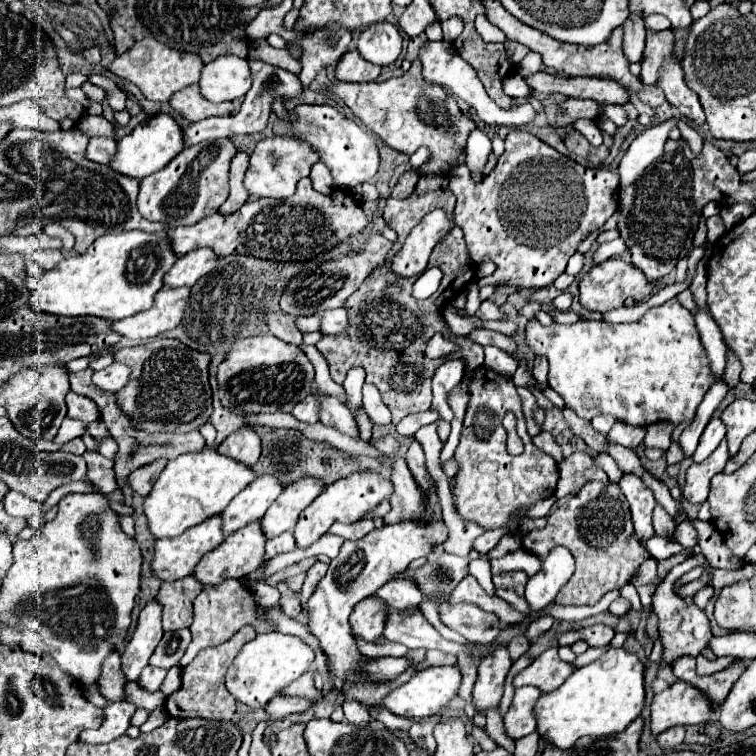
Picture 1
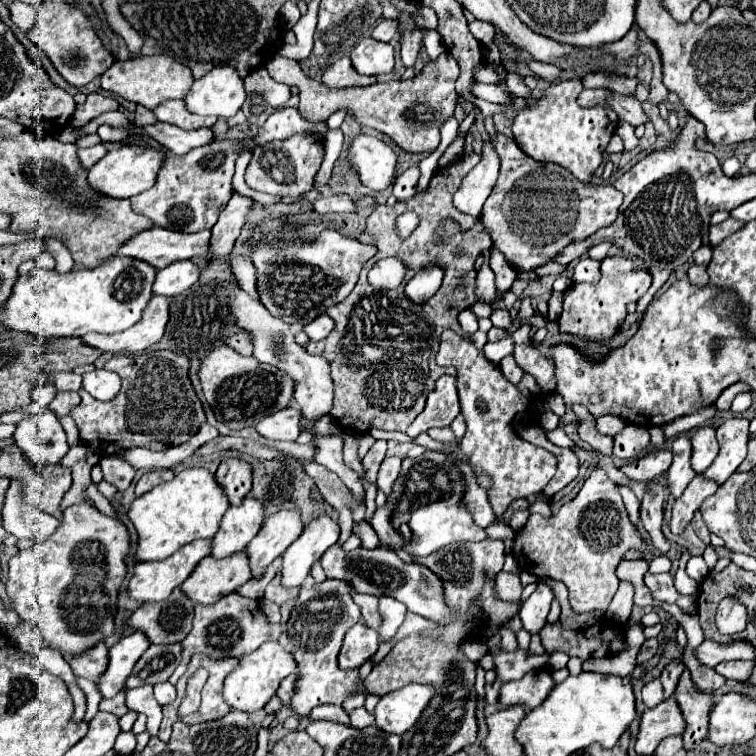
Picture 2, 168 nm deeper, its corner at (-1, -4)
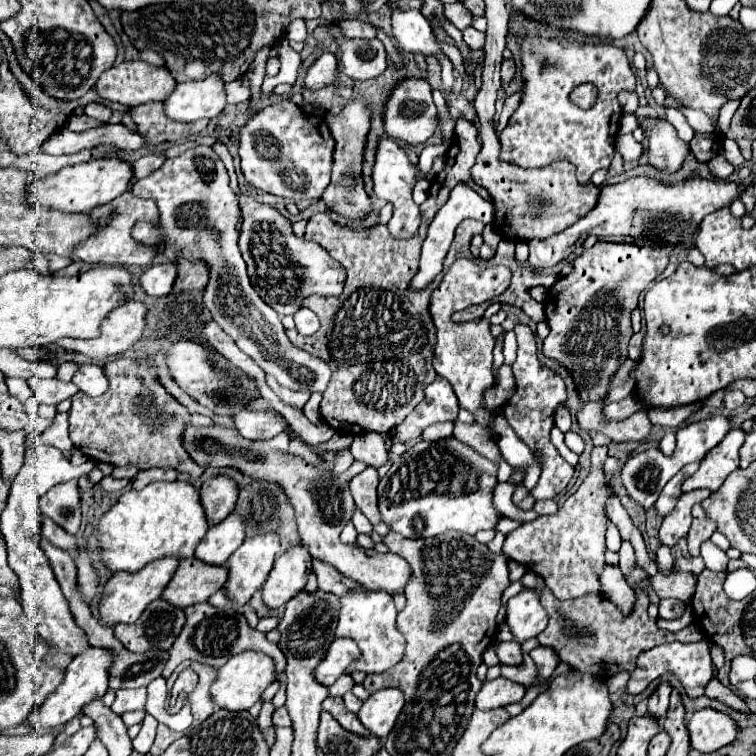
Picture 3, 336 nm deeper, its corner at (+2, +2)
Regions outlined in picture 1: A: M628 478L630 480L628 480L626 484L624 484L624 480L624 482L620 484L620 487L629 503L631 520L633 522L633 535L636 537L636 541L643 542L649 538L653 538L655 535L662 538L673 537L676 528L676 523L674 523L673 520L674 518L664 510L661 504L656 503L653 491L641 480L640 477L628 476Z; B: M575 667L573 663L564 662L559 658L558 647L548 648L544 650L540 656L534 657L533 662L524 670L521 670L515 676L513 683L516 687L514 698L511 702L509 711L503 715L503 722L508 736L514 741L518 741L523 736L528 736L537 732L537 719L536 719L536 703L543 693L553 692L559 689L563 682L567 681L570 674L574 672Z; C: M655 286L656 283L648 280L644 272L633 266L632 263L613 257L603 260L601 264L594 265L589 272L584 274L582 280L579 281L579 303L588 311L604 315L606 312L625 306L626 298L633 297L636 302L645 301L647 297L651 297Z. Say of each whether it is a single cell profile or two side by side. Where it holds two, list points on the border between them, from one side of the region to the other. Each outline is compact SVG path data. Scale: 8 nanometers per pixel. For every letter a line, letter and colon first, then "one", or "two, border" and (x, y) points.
A: two, border (657, 504), (653, 508), (651, 516), (651, 527), (655, 534)
B: two, border (516, 688), (524, 685), (535, 685), (543, 692)
C: one

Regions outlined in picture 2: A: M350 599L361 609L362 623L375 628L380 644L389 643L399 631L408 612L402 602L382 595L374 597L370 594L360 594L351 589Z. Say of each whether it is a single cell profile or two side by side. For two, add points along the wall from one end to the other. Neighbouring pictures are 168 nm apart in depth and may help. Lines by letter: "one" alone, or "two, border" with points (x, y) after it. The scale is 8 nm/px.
A: two, border (379, 598), (377, 600), (378, 622), (375, 628)

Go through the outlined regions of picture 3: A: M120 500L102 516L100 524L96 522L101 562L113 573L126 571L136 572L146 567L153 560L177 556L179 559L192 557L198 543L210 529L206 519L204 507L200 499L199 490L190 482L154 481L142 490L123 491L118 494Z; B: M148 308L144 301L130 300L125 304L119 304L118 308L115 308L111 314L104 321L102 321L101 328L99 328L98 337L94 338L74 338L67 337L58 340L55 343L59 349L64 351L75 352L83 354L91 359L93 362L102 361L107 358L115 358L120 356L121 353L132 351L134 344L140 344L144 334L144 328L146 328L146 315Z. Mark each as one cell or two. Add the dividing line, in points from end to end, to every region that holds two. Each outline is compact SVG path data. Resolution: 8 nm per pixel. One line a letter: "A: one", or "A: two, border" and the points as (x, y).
A: one
B: one

